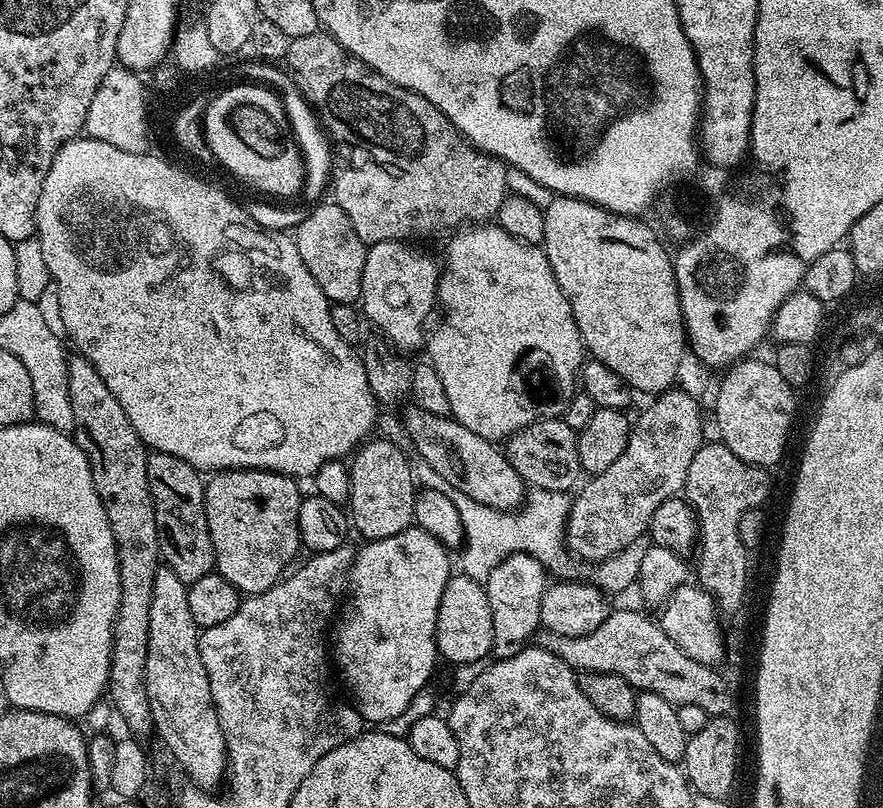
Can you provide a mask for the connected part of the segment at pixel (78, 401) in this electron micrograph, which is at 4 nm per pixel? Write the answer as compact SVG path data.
M82 354L69 359L67 378L68 397L76 422L74 439L88 456L92 481L107 512L119 558L120 606L112 628L111 669L106 692L117 715L124 718L129 733L145 738L154 730L144 680L149 650L150 598L161 557L157 519L148 488L148 450L117 396Z

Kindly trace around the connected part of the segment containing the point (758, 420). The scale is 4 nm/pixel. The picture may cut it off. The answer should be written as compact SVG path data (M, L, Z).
M741 359L723 373L714 417L719 439L738 458L750 464L769 466L784 452L796 400L792 397L792 385L778 374L775 363L752 359Z

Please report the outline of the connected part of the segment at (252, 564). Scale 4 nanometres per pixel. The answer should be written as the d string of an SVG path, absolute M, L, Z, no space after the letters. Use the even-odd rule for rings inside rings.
M230 468L221 470L211 477L204 485L204 505L206 506L206 522L210 530L210 542L214 546L214 554L216 555L215 571L222 578L226 578L226 582L230 582L236 587L237 592L247 594L248 596L256 596L260 592L270 590L279 580L289 571L292 559L296 556L296 551L301 551L300 543L300 527L298 526L298 514L300 513L300 501L302 499L302 491L295 479L290 476L284 476L281 472L270 472L262 468Z

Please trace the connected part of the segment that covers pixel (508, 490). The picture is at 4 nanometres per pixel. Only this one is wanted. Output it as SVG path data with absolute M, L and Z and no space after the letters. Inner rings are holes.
M415 402L409 403L404 412L404 432L412 439L417 454L441 476L444 484L458 486L462 494L470 494L470 498L491 508L512 510L521 503L526 485L507 455L501 449L499 452L493 441L466 430L451 415L430 414L430 410L420 408Z

